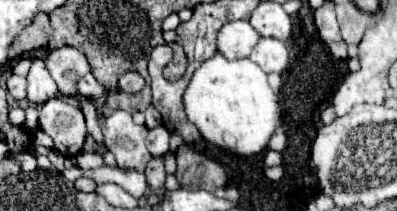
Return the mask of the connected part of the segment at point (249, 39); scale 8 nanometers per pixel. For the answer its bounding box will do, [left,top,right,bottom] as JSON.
[217,20,259,58]

